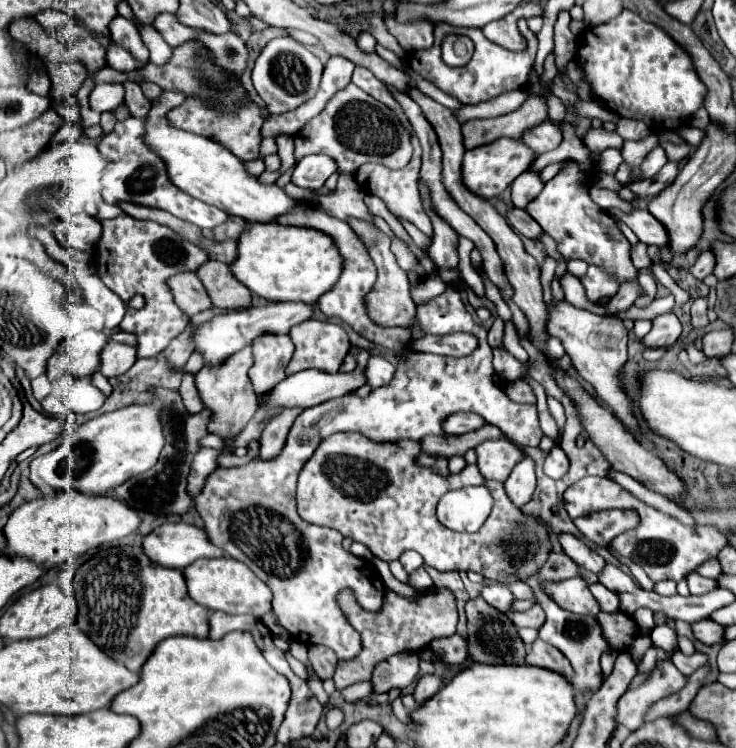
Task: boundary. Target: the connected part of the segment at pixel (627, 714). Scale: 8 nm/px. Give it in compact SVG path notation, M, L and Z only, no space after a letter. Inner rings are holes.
M656 649L656 665L648 673L646 681L636 689L626 691L618 701L618 725L628 727L630 731L638 729L644 725L644 715L656 701L680 691L684 685L686 677L672 665L670 657L662 649Z

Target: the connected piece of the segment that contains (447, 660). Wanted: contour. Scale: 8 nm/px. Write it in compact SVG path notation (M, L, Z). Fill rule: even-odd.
M458 633L432 641L430 649L440 657L442 665L464 665L470 659L468 641Z

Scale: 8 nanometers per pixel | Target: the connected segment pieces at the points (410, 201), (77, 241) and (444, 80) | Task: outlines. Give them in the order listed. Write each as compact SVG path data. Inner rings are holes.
M412 137L412 145L414 145L414 155L410 159L410 163L404 167L404 169L398 169L398 171L392 171L384 165L376 165L376 163L366 163L358 169L356 173L356 181L362 185L362 187L372 187L372 195L380 197L386 207L394 213L394 215L402 215L404 219L412 221L422 233L432 233L432 223L430 223L430 217L428 213L424 211L424 205L420 201L420 189L418 189L418 171L420 171L420 159L422 159L422 149L420 149L420 143L416 141L416 137Z
M82 211L72 215L69 220L57 220L49 226L56 240L64 248L78 249L78 251L92 251L100 239L102 227Z
M518 21L518 29L522 33L522 37L526 39L526 49L524 51L508 51L504 47L496 47L496 43L488 41L482 33L482 29L472 29L472 27L454 27L448 23L440 23L436 25L434 33L436 33L436 43L430 49L424 51L416 51L410 55L410 65L414 71L418 71L424 79L428 79L430 83L434 83L438 89L442 89L444 93L456 97L460 103L466 105L474 105L474 103L482 103L482 101L490 101L506 91L514 91L514 89L524 89L528 85L528 75L532 71L534 65L534 57L536 57L536 47L538 47L538 39L536 35L528 29L526 21ZM446 35L468 35L474 41L474 57L464 65L464 67L448 67L442 57L440 57L440 45L442 39Z

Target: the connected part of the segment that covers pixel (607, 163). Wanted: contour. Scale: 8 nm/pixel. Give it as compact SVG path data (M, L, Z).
M606 149L600 153L600 169L604 173L616 173L620 163L622 163L622 155L618 149Z

